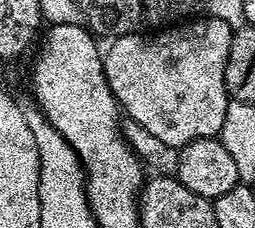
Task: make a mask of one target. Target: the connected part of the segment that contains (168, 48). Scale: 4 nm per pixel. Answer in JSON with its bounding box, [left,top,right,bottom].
[103,18,231,149]

